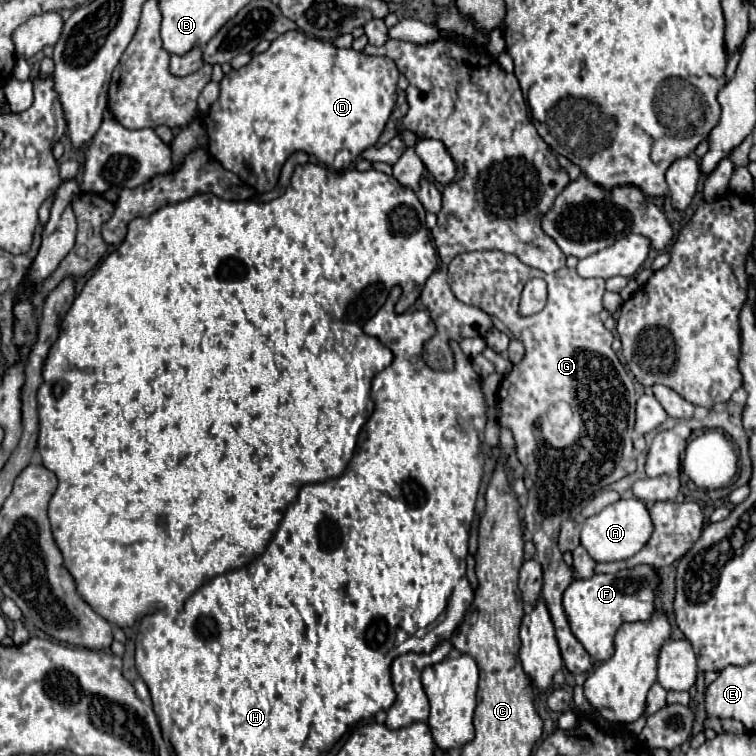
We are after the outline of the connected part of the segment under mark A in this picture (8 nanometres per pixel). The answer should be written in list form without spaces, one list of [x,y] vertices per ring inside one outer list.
[[[621,498],[619,502],[607,506],[599,514],[585,520],[581,530],[581,544],[587,548],[595,562],[621,562],[635,556],[651,538],[653,520],[649,508],[639,498]]]

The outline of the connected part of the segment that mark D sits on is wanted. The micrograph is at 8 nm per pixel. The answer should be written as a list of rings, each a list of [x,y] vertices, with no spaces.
[[[301,30],[285,32],[277,40],[273,40],[271,46],[265,52],[255,54],[253,60],[247,66],[243,66],[239,70],[231,70],[229,74],[223,76],[223,80],[221,80],[221,92],[219,92],[217,102],[207,110],[207,114],[203,114],[203,122],[205,122],[207,134],[209,134],[209,152],[211,152],[211,156],[225,170],[237,174],[245,184],[253,186],[257,192],[269,192],[269,190],[273,190],[275,184],[277,184],[281,166],[285,164],[285,160],[293,152],[299,152],[299,150],[315,156],[319,162],[331,166],[335,170],[345,168],[353,158],[357,158],[363,150],[367,150],[369,146],[373,146],[379,140],[379,136],[381,136],[381,132],[385,128],[385,122],[389,120],[389,114],[391,114],[391,110],[395,106],[395,100],[397,100],[397,78],[399,78],[399,70],[397,70],[397,66],[395,66],[395,62],[391,58],[385,58],[385,56],[369,56],[369,54],[357,52],[353,48],[337,48],[333,42],[325,42],[325,40],[307,36]]]

